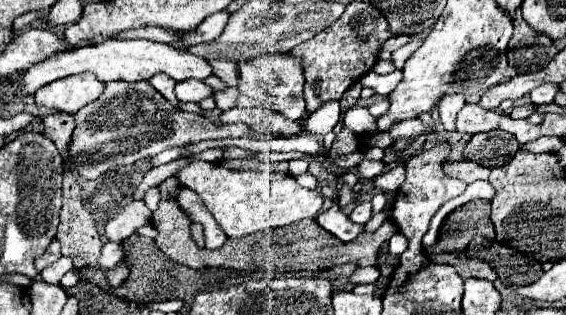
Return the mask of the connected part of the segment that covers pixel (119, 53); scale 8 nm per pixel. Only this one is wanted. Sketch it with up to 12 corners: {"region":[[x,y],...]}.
{"region":[[108,39],[60,51],[18,77],[46,83],[92,71],[102,83],[206,79],[202,57],[146,39]]}

